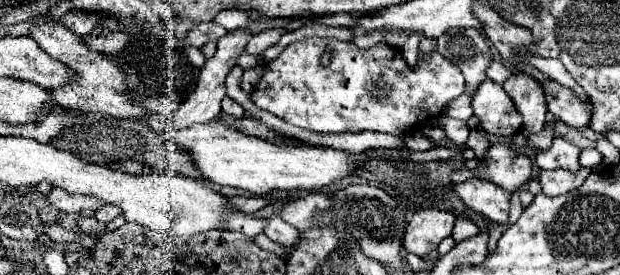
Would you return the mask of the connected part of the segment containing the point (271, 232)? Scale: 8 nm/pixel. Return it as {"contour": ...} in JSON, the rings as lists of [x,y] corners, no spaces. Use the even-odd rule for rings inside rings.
{"contour":[[[277,213],[269,215],[267,217],[267,225],[265,225],[265,231],[263,231],[271,241],[283,245],[283,247],[291,247],[295,243],[295,235],[297,235],[297,229],[291,227],[289,223],[285,223]]]}

